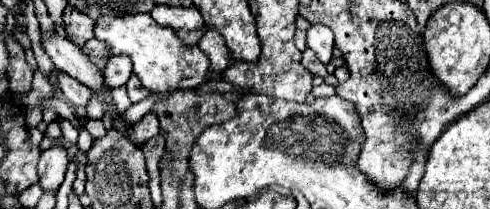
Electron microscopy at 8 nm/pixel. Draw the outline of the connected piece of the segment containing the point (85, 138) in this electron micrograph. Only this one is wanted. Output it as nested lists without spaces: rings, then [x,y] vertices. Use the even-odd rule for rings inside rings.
[[[81,126],[81,128],[79,128],[79,140],[77,140],[77,154],[85,154],[85,152],[91,148],[93,142],[94,137],[87,132],[85,126]]]

